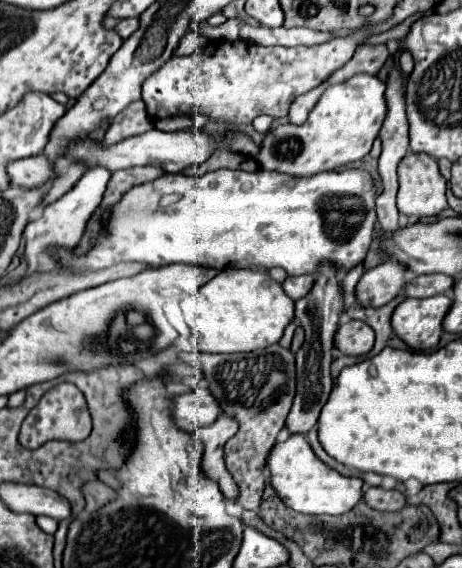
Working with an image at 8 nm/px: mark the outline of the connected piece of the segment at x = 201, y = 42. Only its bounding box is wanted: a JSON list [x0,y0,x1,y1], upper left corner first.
[178,30,208,56]

